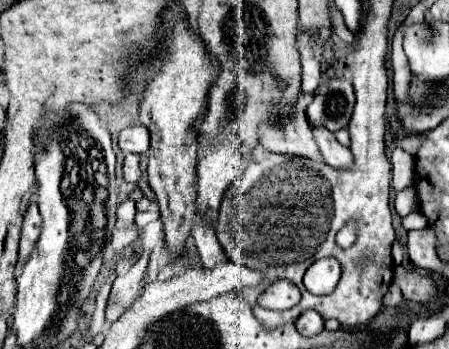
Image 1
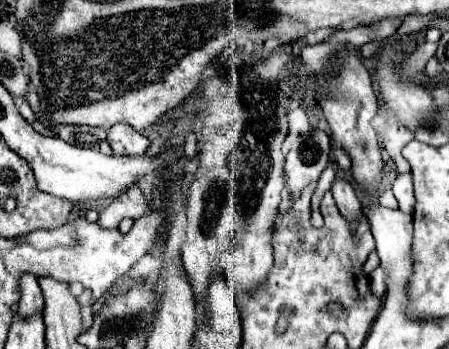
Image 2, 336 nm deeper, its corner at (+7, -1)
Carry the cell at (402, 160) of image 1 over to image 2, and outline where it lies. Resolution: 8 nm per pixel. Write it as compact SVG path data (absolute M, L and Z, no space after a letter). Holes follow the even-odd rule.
M377 267L371 275L371 291L375 297L383 297L385 295L385 271L381 267Z

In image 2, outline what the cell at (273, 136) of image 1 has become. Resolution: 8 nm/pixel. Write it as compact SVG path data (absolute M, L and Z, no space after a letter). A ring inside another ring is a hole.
M335 179L333 187L331 187L331 193L335 195L335 201L337 201L337 207L339 207L341 215L347 219L349 227L353 227L351 231L355 231L363 211L361 211L361 201L359 201L353 185L347 183L345 179Z

